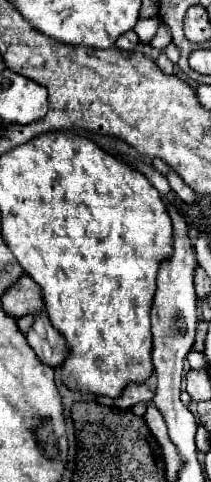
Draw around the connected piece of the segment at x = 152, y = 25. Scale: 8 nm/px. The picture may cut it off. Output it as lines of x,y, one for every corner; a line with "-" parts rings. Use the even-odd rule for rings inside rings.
151,17
151,19
139,19
137,21
137,25
133,27
135,29
135,33
139,35
139,39
141,39
141,43
149,43
151,39
153,39
153,35
157,33
157,29
159,29
159,19
157,17

